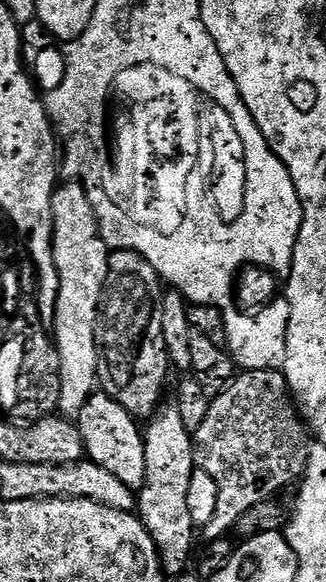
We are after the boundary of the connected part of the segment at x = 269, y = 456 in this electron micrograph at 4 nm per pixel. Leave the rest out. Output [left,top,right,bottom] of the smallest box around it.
[192,370,310,541]

